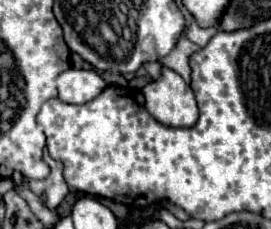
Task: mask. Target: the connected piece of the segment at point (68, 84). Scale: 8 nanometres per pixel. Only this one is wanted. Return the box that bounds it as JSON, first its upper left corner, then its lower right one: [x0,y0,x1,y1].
[56,68,106,104]

